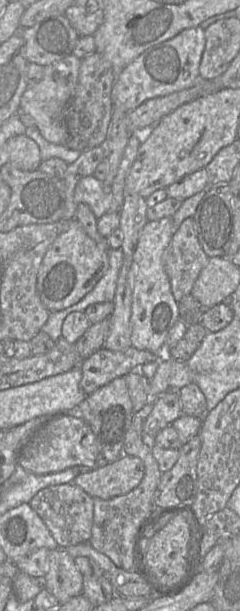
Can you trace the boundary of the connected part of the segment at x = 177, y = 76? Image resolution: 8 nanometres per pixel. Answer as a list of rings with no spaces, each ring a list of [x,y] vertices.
[[[200,25],[185,29],[136,57],[117,74],[113,82],[111,90],[113,107],[130,112],[148,99],[169,95],[193,86],[201,78],[199,66],[206,44],[204,32]]]

